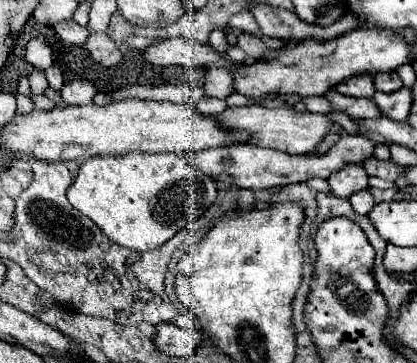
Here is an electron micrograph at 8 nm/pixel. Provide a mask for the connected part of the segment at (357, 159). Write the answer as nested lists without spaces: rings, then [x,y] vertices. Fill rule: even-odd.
[[[343,133],[339,137],[339,143],[335,143],[335,147],[329,147],[323,155],[287,155],[275,149],[267,149],[267,147],[255,147],[249,143],[237,143],[237,145],[229,145],[229,147],[213,147],[207,151],[197,151],[195,155],[187,155],[187,159],[191,163],[195,163],[195,167],[199,167],[199,171],[203,171],[205,175],[211,175],[211,179],[227,183],[227,185],[235,185],[235,187],[245,187],[245,189],[271,189],[271,187],[283,187],[283,185],[291,185],[291,183],[303,183],[311,177],[329,177],[331,173],[339,171],[345,165],[361,165],[367,159],[373,157],[377,143],[361,137],[361,135],[347,135]]]

